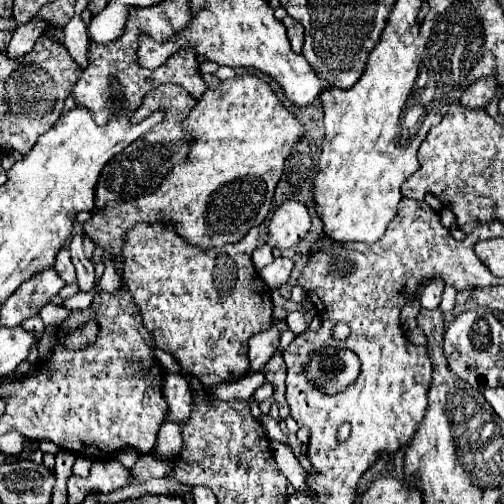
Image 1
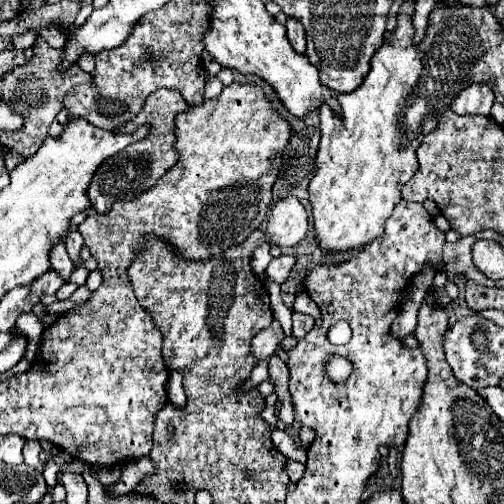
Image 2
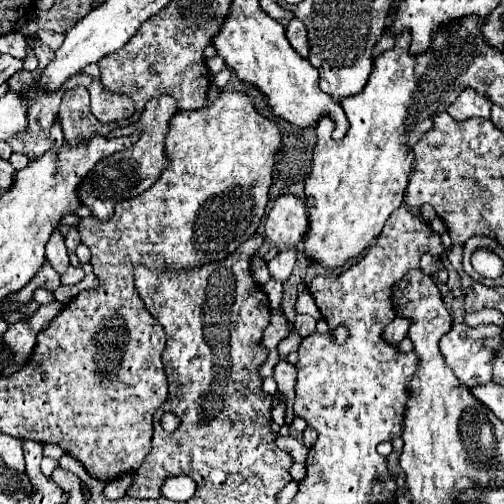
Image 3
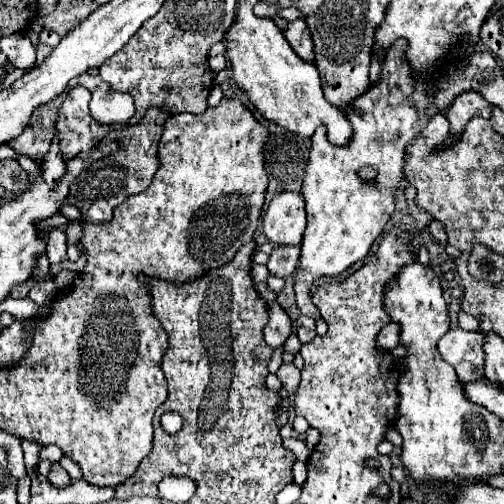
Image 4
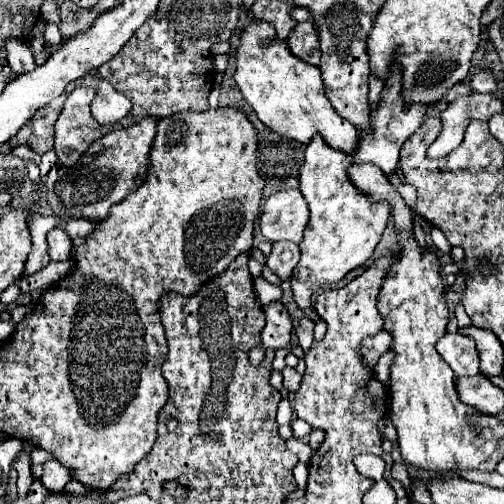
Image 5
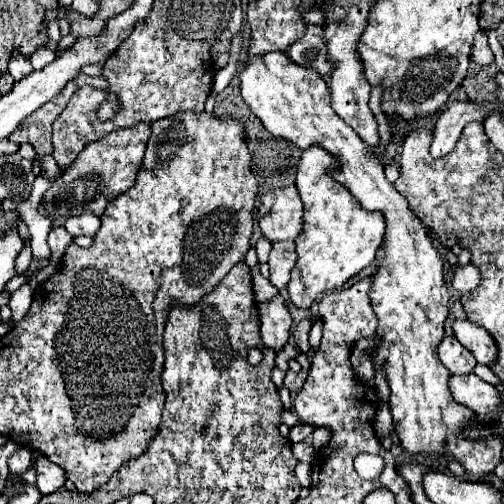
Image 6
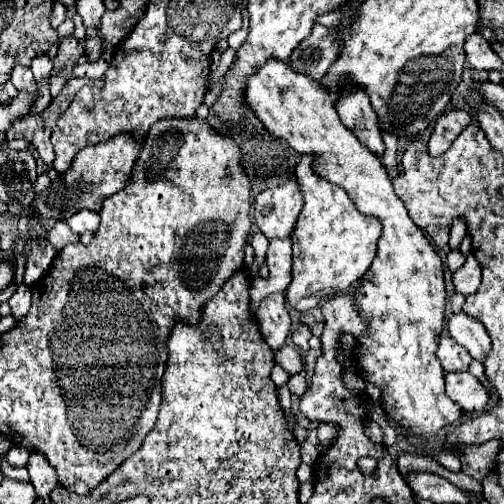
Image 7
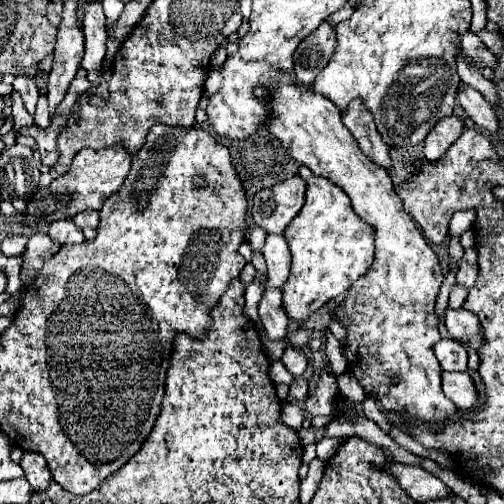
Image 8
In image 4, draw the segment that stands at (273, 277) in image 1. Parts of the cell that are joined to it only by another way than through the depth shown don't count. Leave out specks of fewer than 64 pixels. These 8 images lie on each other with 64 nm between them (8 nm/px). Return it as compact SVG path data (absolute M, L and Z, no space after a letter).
M278 246L272 250L266 266L270 274L278 278L288 278L298 266L298 256L300 256L300 246Z

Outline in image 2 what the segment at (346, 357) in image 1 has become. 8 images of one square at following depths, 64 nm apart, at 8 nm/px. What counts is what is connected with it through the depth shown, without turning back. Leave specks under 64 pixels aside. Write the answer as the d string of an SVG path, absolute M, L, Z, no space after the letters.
M332 354L330 360L326 362L324 366L324 372L326 376L334 382L334 384L340 384L344 380L348 380L348 376L352 374L352 362L346 358L346 356L340 356L340 354Z

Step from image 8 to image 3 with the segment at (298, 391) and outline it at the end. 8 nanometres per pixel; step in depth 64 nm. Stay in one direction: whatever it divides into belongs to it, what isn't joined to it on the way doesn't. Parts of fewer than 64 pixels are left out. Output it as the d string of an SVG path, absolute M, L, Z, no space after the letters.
M280 360L274 366L274 380L278 384L278 392L286 402L286 424L292 422L294 412L292 412L292 404L294 404L294 384L296 384L296 368L290 362Z

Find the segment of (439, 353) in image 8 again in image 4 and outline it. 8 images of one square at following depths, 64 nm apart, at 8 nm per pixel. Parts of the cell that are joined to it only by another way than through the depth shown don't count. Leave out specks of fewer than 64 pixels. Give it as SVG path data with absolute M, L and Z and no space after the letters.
M462 328L448 330L438 340L438 352L456 370L460 382L484 380L484 342L486 332L468 332Z

